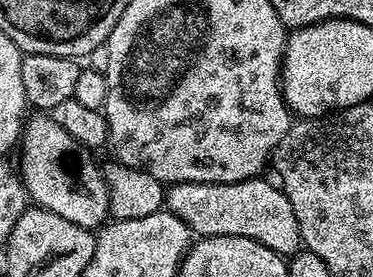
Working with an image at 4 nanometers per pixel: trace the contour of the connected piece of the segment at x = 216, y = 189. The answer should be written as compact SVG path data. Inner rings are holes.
M260 175L234 183L180 181L167 186L164 203L168 212L178 215L178 219L182 219L197 238L238 235L254 239L281 255L291 255L302 245L298 219L294 219L290 199L279 184L271 185Z

